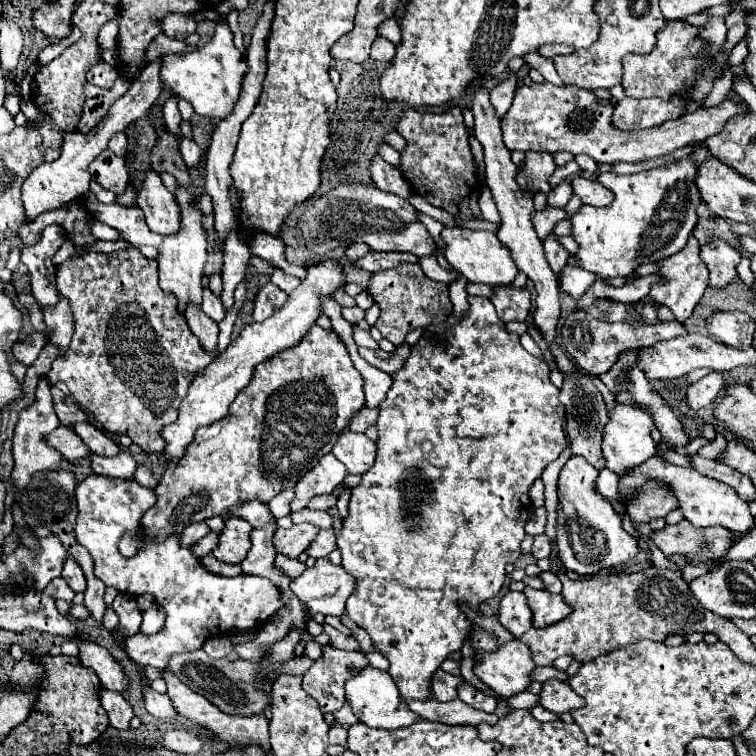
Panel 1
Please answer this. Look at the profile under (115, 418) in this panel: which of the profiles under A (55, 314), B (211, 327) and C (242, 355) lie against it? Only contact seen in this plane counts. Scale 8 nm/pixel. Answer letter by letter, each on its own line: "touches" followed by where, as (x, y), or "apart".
A: touches (73, 321)
B: touches (196, 336)
C: touches (179, 405)

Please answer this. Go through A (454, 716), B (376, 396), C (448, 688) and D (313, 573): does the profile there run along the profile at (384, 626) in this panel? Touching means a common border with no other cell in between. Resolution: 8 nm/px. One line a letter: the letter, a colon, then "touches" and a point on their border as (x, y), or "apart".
A: touches (416, 699)
B: touches (387, 391)
C: touches (430, 683)
D: touches (352, 589)

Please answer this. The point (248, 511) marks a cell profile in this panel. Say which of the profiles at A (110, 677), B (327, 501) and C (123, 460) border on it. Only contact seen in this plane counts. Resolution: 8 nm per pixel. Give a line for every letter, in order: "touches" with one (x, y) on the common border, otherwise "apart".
A: apart
B: apart
C: apart

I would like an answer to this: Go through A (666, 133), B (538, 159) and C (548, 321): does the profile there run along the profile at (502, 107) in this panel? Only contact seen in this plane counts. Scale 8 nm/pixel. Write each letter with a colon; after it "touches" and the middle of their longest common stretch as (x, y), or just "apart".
A: touches (511, 103)
B: apart
C: touches (493, 106)

